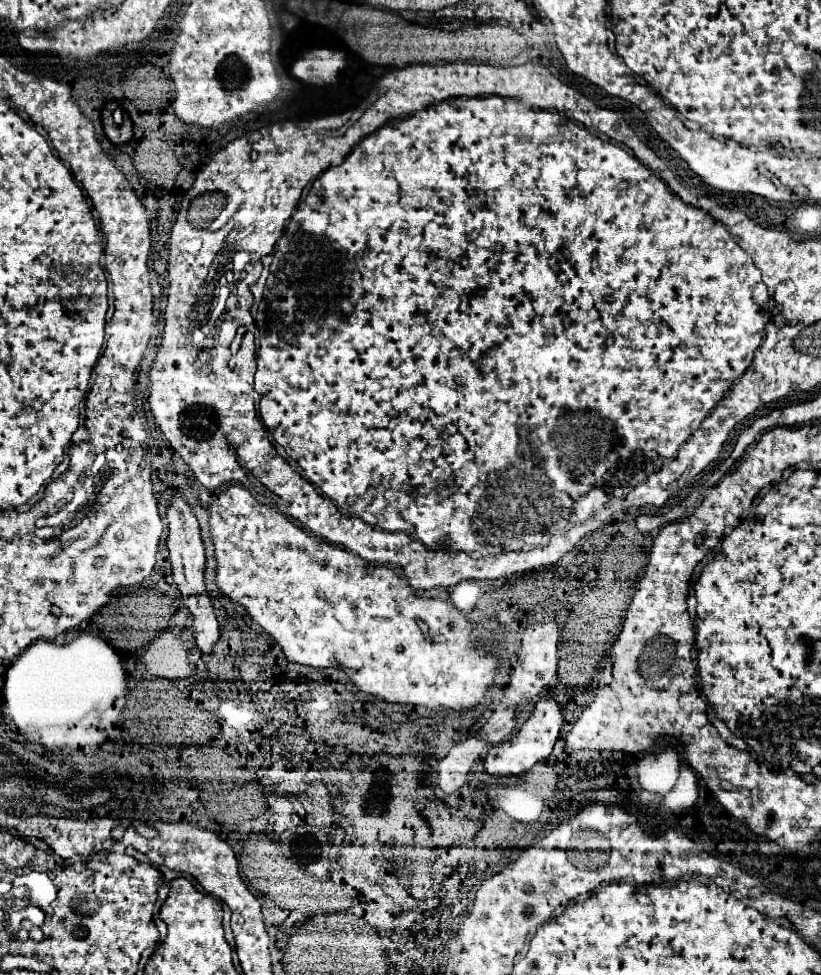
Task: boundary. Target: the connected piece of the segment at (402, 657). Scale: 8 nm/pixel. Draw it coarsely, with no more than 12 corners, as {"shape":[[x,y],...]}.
{"shape":[[231,486],[217,586],[297,664],[467,710],[497,660],[417,596]]}

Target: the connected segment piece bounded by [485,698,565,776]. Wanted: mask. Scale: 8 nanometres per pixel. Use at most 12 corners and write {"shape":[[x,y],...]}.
{"shape":[[535,704],[515,738],[485,758],[489,774],[523,774],[549,758],[563,704]]}

